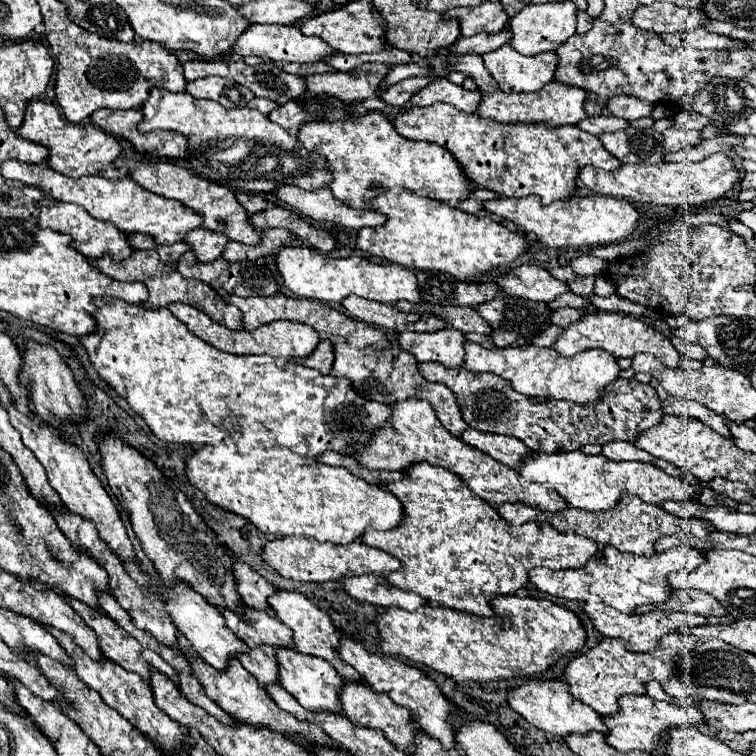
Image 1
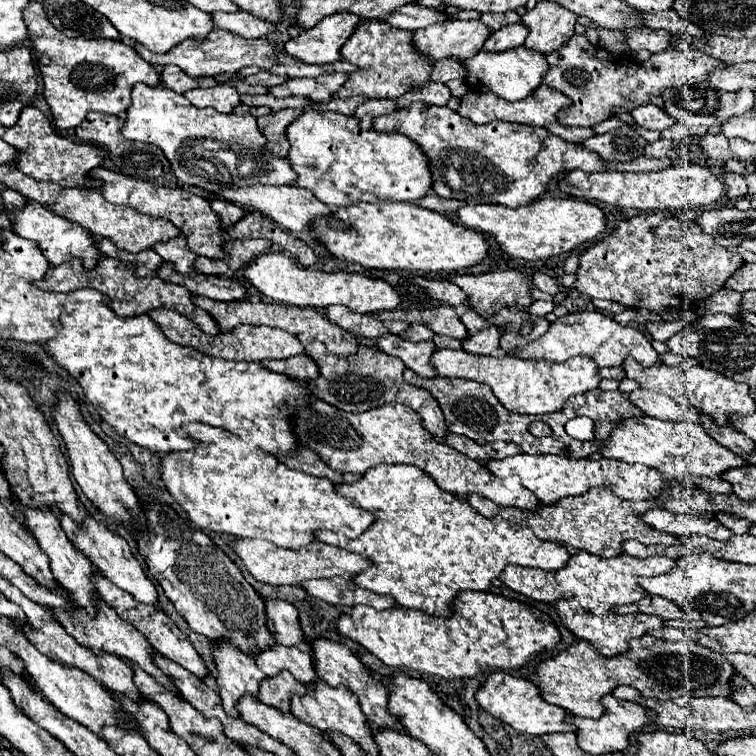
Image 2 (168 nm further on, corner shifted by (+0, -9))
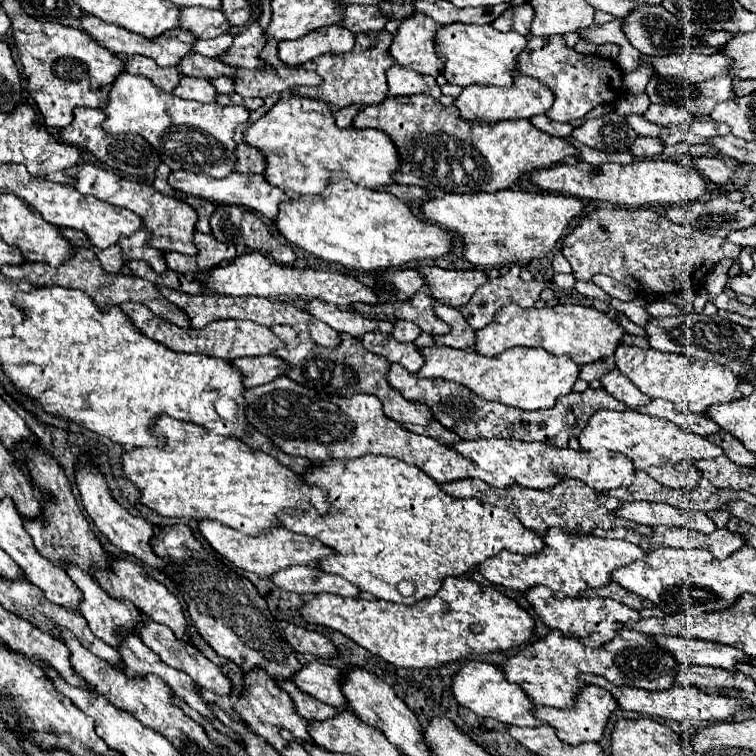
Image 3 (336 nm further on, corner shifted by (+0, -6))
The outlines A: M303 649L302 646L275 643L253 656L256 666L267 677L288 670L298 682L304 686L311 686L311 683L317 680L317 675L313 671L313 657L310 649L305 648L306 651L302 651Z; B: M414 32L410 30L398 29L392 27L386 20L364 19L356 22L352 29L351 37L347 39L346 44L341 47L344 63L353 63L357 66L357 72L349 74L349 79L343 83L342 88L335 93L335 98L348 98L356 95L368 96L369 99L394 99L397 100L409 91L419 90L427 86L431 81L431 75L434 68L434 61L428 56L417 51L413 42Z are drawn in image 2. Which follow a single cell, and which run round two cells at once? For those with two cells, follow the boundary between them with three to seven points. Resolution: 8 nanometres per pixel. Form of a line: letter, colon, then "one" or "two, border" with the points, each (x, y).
A: one
B: one

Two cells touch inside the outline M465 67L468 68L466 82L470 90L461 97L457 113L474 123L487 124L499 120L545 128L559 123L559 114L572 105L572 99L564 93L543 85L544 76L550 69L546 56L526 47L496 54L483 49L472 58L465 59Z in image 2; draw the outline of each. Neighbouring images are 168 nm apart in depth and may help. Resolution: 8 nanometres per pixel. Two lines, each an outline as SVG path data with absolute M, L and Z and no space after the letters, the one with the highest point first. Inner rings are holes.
M523 46L496 54L480 50L472 58L465 59L465 67L468 68L466 82L470 89L492 92L510 102L527 99L528 95L532 95L543 84L544 76L550 69L545 55Z
M543 84L532 95L528 95L527 99L520 101L506 101L506 99L502 99L498 95L492 94L492 92L475 89L468 90L461 99L462 102L459 105L460 108L457 109L457 113L461 117L471 119L474 123L487 124L491 121L499 120L544 128L550 124L559 123L559 114L572 105L572 99L566 97L564 93Z

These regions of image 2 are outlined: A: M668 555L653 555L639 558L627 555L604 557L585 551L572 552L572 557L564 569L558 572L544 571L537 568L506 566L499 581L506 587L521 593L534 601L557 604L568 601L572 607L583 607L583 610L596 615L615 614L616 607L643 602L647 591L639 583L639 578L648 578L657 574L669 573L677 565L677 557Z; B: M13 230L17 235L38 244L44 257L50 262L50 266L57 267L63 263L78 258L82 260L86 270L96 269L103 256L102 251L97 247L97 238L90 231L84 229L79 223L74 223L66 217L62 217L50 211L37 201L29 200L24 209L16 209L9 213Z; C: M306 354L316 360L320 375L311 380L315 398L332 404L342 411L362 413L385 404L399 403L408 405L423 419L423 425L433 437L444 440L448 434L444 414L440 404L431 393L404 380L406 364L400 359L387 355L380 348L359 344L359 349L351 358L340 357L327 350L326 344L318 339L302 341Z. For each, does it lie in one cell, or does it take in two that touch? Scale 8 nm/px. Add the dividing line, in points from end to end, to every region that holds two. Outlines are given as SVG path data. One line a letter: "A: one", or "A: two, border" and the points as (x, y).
A: one
B: one
C: one

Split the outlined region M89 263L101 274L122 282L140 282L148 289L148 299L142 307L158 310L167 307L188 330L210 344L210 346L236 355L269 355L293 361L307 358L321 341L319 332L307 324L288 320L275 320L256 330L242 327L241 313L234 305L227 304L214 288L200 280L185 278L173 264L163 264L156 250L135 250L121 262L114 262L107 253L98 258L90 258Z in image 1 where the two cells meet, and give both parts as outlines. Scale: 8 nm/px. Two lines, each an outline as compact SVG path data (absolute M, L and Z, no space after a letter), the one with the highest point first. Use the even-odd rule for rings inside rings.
M135 250L129 254L128 258L121 262L114 262L107 253L98 258L90 258L89 263L101 274L108 275L122 282L140 282L148 289L148 299L144 300L142 307L148 310L158 310L168 307L171 302L183 302L189 306L201 310L207 314L213 322L217 322L230 330L240 330L242 327L241 313L234 305L227 304L221 295L214 288L207 286L200 280L185 278L173 264L163 264L159 260L159 254L156 250Z
M171 302L167 307L170 312L180 322L184 323L188 330L210 344L210 346L236 355L269 355L283 358L284 361L293 361L301 358L307 358L309 354L314 352L316 346L321 341L319 332L311 328L307 324L288 320L275 320L268 322L262 326L258 326L256 330L230 330L217 322L213 322L207 314L201 310L189 306L183 302Z

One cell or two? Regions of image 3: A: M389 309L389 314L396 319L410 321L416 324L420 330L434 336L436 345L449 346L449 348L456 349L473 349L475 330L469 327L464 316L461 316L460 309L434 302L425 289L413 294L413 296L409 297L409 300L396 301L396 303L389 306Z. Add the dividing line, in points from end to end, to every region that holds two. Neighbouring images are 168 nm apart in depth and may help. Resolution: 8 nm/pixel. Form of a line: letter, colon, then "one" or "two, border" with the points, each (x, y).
A: two, border (435, 302), (432, 311), (446, 324), (448, 331), (434, 337)

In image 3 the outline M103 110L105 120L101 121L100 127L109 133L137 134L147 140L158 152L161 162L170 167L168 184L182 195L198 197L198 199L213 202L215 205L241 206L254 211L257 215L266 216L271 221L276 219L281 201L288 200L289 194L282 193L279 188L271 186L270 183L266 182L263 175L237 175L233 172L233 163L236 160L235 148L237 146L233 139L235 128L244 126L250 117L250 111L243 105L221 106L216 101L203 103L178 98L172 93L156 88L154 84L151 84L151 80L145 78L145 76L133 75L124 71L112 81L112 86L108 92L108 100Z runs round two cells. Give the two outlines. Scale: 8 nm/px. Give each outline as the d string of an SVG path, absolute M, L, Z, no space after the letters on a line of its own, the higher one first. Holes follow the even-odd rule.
M122 72L112 81L109 88L108 100L103 109L105 120L101 121L100 127L106 132L131 133L142 136L154 150L158 152L161 162L167 164L170 170L183 169L193 174L204 174L212 178L225 178L233 172L233 163L236 160L233 135L235 128L244 126L250 117L250 111L243 105L230 104L221 106L216 101L203 103L196 100L178 98L172 93L161 91L151 84L151 80L145 76L133 75Z
M176 169L171 170L168 176L168 184L173 190L177 190L182 195L190 197L198 197L206 201L213 202L215 205L228 204L241 206L257 213L257 215L266 216L269 220L274 221L277 216L278 206L281 201L288 200L289 194L282 193L279 188L271 186L266 182L263 175L237 175L232 172L225 178L212 178L212 176L204 174L193 174L187 170Z

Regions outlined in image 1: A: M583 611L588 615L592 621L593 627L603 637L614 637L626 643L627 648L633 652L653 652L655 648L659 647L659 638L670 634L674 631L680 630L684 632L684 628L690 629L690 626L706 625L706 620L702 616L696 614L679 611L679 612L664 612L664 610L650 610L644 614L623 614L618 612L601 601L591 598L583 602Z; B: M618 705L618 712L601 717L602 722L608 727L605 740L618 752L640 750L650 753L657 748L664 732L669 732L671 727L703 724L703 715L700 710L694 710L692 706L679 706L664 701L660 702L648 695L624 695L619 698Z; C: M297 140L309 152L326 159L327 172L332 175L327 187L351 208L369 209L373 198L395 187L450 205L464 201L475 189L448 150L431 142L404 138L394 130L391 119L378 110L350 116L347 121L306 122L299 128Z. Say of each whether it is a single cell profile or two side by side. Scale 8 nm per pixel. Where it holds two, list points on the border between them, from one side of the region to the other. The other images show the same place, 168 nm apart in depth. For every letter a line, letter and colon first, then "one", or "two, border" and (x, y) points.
A: one
B: one
C: one

